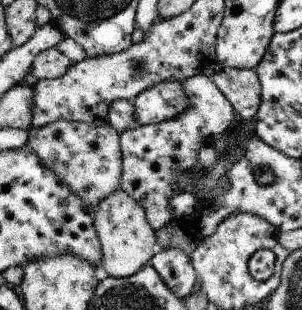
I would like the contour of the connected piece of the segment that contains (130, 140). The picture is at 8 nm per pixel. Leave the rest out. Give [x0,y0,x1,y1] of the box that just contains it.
[120,74,234,230]

